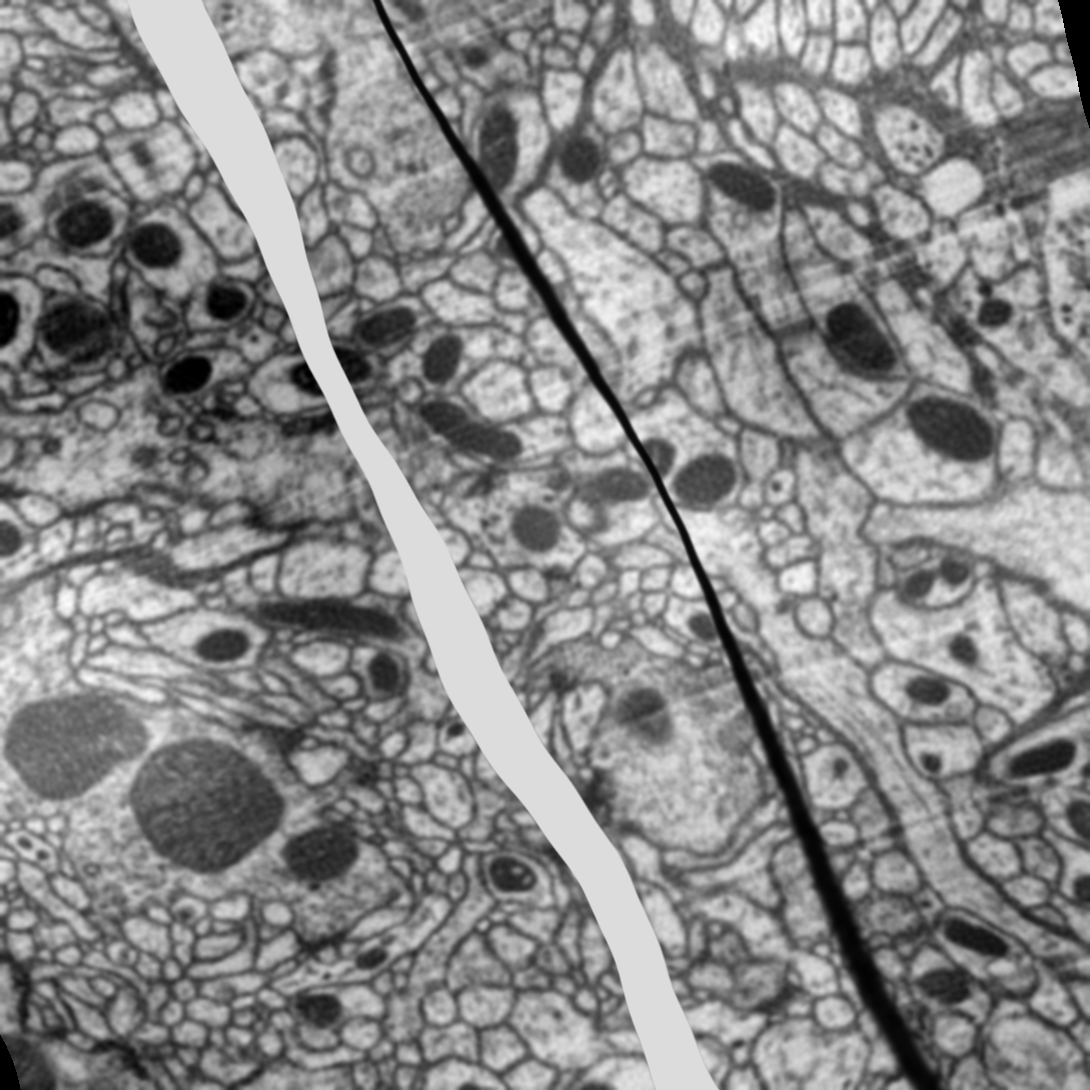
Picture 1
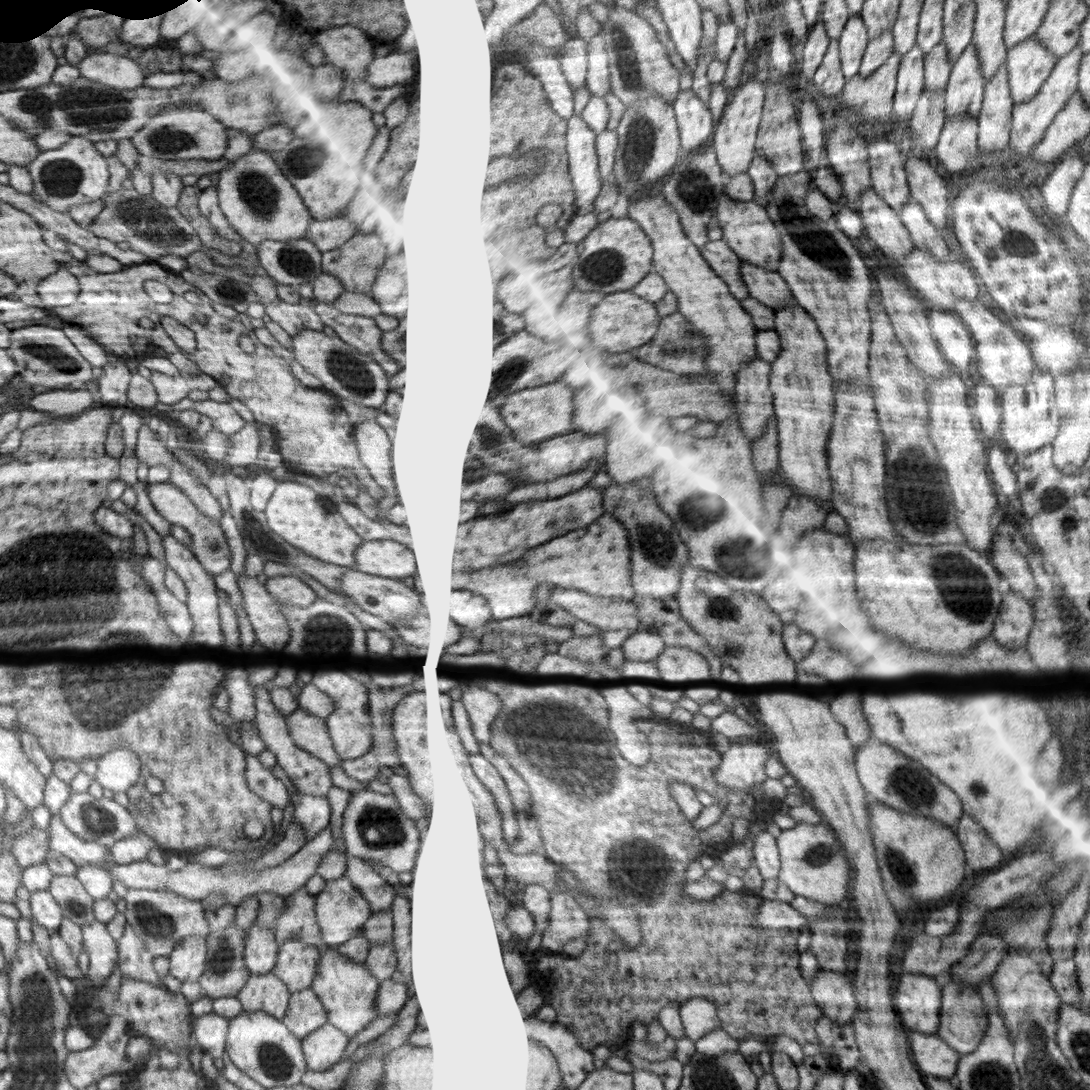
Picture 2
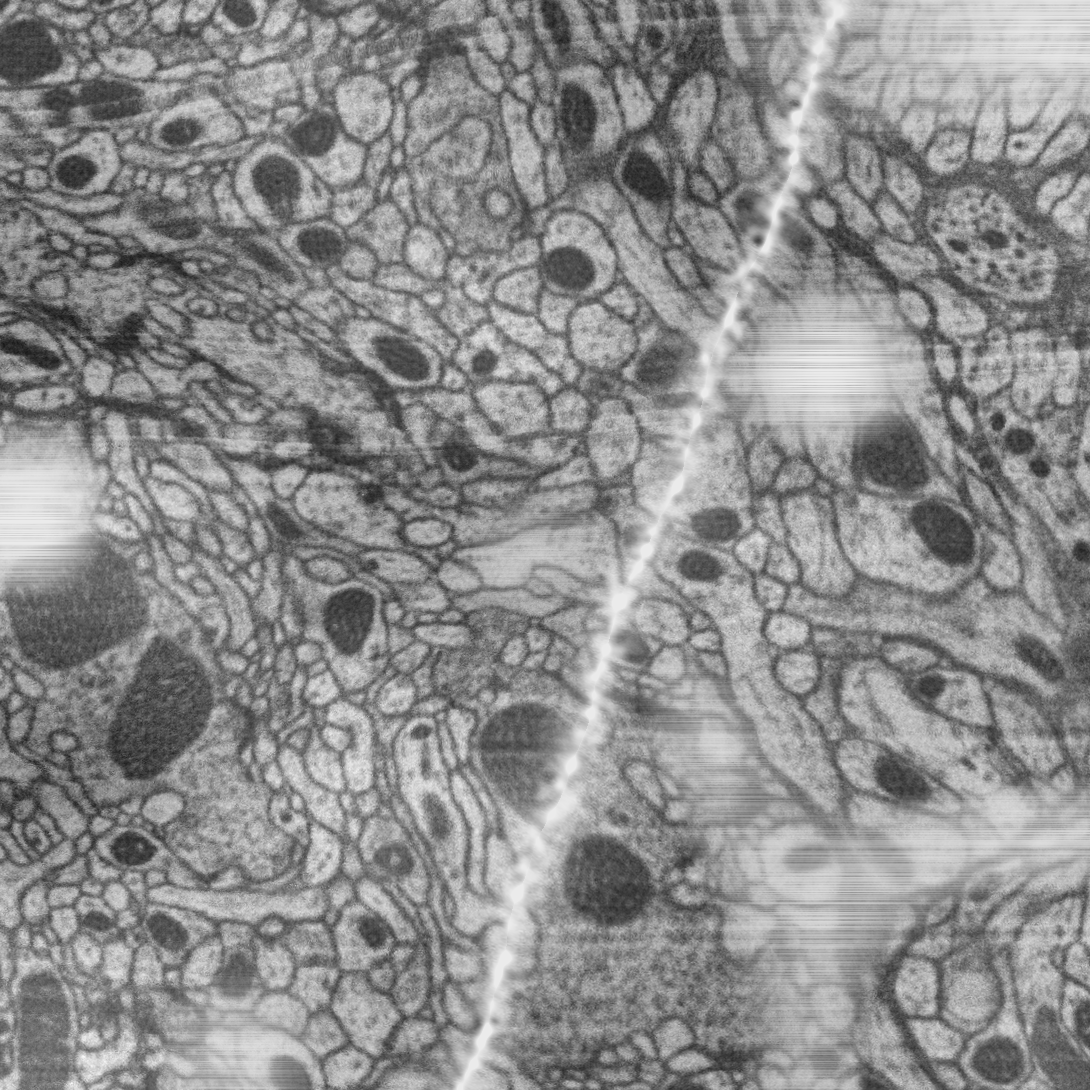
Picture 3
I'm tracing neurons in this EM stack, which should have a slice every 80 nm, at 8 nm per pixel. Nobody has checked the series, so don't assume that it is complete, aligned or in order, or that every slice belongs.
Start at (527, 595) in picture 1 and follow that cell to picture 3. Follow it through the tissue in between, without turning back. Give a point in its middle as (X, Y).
(459, 579)

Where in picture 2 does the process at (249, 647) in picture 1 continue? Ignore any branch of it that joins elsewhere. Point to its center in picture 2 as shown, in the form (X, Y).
(209, 542)

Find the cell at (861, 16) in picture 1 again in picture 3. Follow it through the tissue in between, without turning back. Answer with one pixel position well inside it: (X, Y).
(963, 97)

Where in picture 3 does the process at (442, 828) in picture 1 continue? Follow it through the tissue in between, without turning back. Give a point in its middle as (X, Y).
(323, 765)

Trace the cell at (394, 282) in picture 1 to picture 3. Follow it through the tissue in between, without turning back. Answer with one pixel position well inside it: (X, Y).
(425, 252)

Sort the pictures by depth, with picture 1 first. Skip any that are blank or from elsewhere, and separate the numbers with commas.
1, 2, 3

